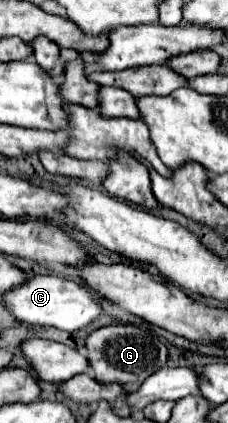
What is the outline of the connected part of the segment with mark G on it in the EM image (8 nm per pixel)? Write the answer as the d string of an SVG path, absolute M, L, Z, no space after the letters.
M110 325L92 331L86 339L86 351L94 379L98 379L98 383L118 383L126 393L136 391L146 377L164 367L168 359L166 347L156 337L134 325Z

